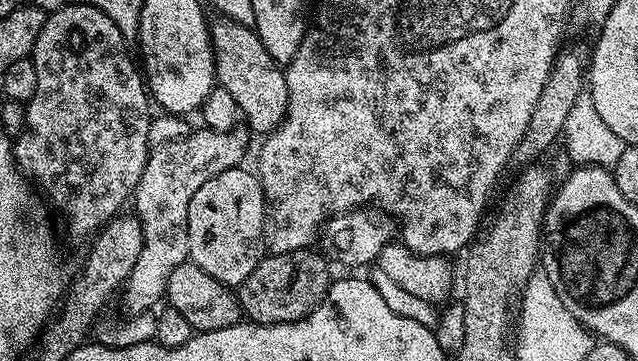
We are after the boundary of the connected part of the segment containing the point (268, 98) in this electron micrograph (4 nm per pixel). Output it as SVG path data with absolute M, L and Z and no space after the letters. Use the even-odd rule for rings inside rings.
M225 16L219 19L219 22L210 22L217 85L223 86L232 95L232 100L236 100L238 113L247 122L245 125L251 131L254 129L258 136L265 136L286 119L288 112L288 84L283 67L268 56L268 48L264 48L255 30Z

